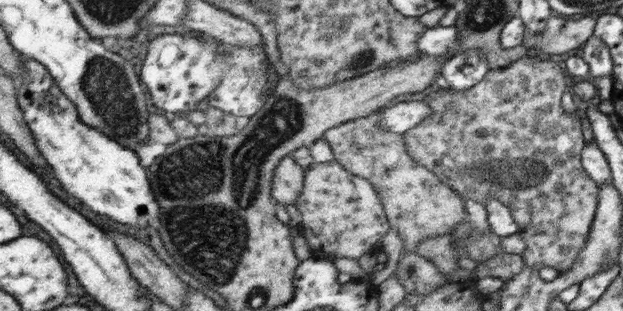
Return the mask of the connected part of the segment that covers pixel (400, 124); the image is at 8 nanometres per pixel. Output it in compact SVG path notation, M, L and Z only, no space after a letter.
M424 100L399 102L392 107L383 109L380 128L404 134L420 121L424 121L432 115L437 115L439 111L440 109L431 107Z

